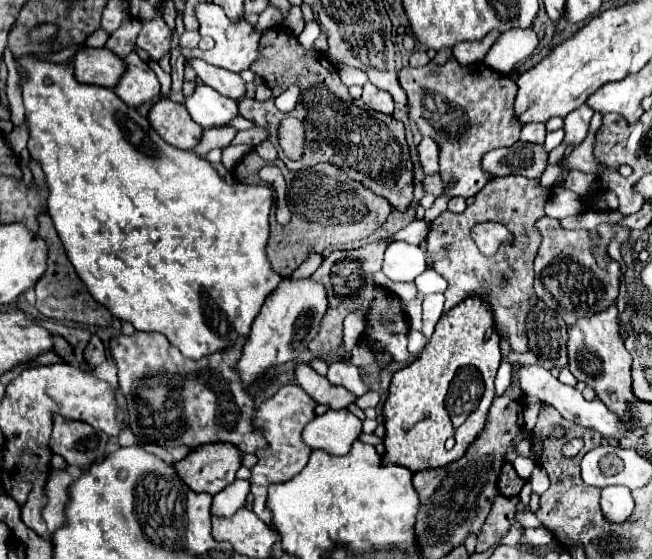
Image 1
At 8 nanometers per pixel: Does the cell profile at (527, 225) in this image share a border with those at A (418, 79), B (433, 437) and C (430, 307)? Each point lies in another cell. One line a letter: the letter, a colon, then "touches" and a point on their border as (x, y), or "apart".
A: touches (438, 215)
B: touches (489, 308)
C: touches (444, 301)

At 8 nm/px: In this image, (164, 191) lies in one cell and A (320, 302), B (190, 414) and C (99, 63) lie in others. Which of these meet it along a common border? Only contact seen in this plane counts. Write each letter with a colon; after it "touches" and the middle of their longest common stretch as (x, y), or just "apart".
A: touches (262, 305)
B: touches (182, 353)
C: touches (86, 83)

